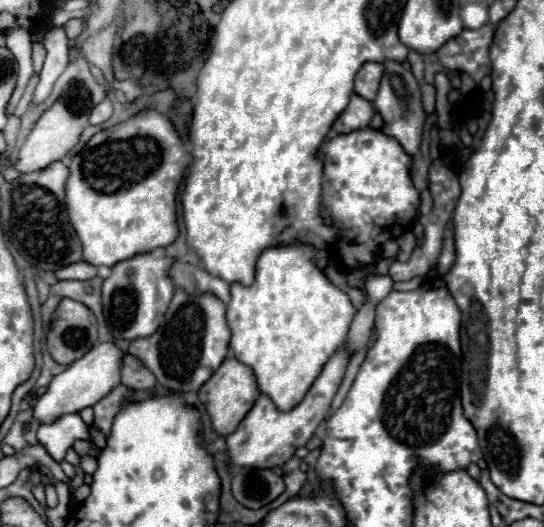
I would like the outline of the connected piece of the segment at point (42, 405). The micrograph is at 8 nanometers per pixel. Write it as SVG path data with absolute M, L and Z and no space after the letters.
M112 342L96 344L88 354L84 354L80 360L72 362L64 372L52 378L46 394L40 396L34 406L34 418L40 424L52 424L62 414L80 412L86 406L94 406L116 384L120 384L120 368L122 368L122 352L116 348L116 344Z

